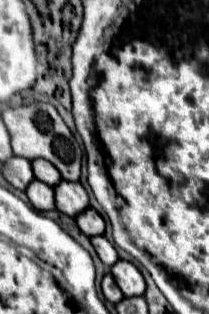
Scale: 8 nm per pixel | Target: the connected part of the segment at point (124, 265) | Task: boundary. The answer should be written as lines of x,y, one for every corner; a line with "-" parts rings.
119,259
111,267
111,275
113,275
117,287
123,291
125,297
133,297
133,295
143,295
145,293
145,279
143,279
141,271
133,263

